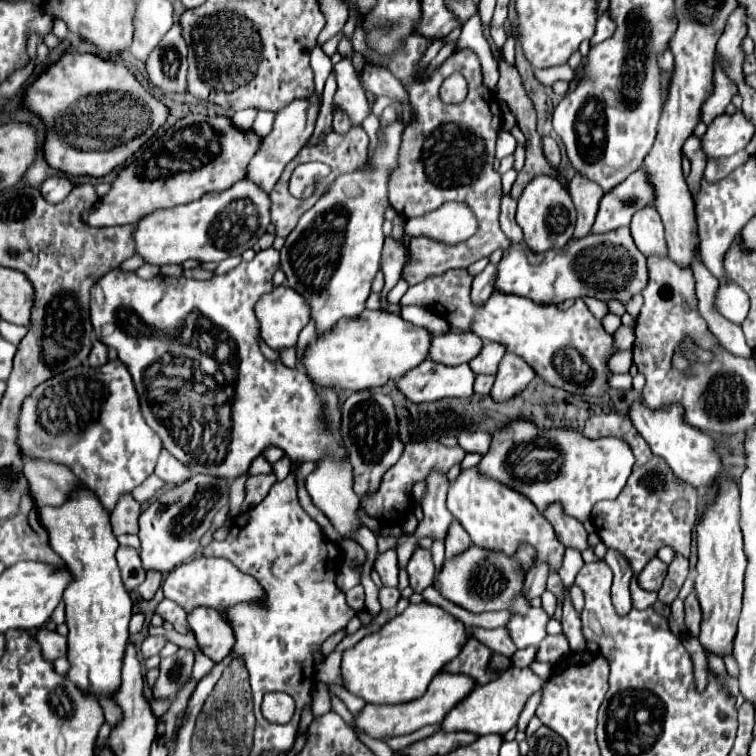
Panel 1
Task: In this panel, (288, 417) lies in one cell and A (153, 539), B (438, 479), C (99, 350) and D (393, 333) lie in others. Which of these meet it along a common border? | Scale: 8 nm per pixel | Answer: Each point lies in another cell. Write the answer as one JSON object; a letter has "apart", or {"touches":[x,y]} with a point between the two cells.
{"A":{"touches":[212,475]},"B":"apart","C":{"touches":[101,342]},"D":{"touches":[307,376]}}

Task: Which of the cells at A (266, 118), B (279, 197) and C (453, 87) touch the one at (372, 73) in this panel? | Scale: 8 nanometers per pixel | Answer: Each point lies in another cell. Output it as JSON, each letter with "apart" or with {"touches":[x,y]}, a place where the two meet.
{"A":"apart","B":"apart","C":"apart"}

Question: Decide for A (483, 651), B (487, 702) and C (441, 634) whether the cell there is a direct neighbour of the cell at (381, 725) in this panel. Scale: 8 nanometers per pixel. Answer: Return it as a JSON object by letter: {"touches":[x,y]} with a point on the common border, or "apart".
{"A":{"touches":[461,673]},"B":{"touches":[456,704]},"C":{"touches":[407,700]}}

